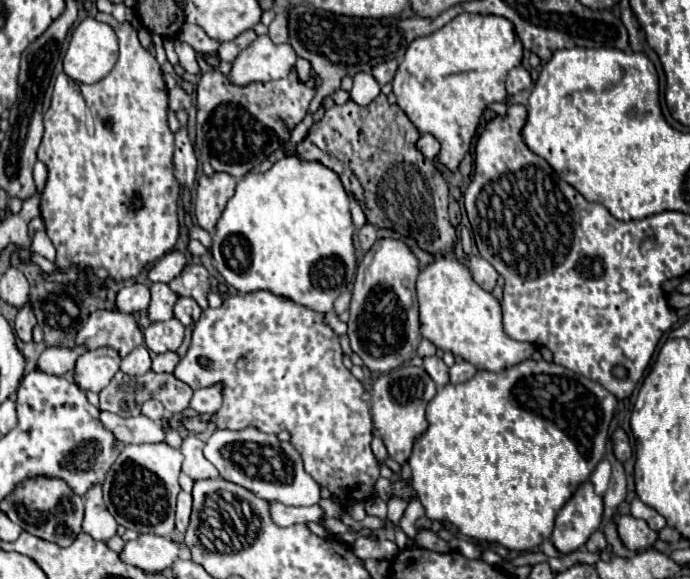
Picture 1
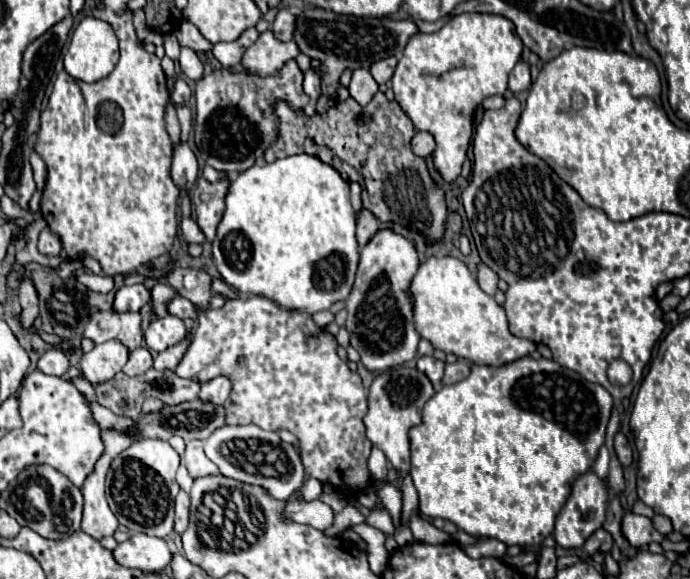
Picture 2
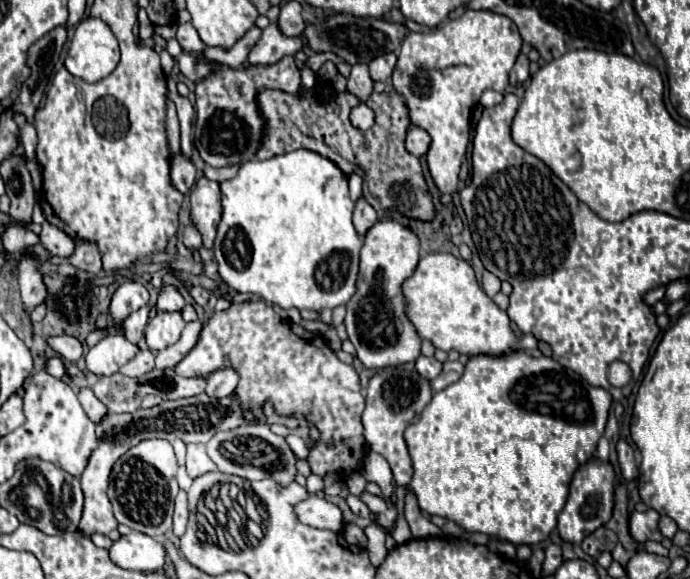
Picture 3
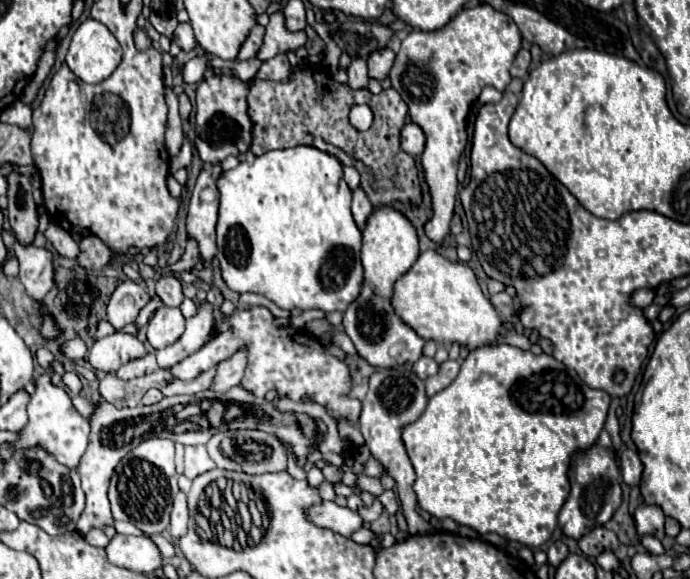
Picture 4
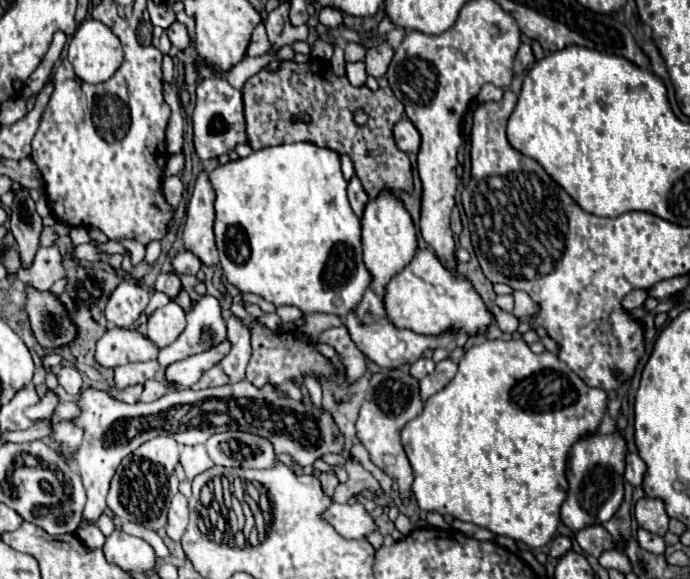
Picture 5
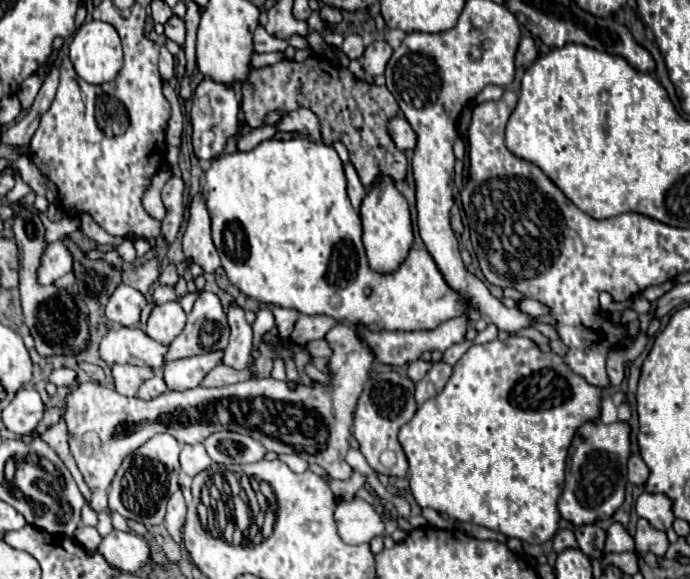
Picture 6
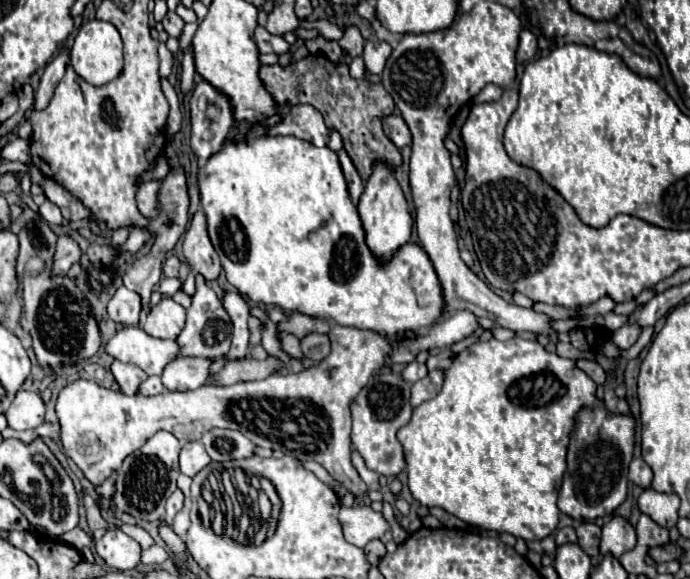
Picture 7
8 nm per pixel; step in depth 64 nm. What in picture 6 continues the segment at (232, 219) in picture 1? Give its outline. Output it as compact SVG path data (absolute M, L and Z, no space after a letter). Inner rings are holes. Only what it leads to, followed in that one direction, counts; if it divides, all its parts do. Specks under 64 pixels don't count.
M292 138L292 140L264 140L260 142L256 148L248 150L248 152L240 152L236 150L234 154L222 154L218 158L212 160L210 168L204 172L204 182L202 182L202 196L206 200L208 212L210 212L210 226L212 226L212 240L214 246L220 254L222 260L222 268L226 270L228 280L246 296L258 300L258 302L266 302L266 304L274 304L274 306L282 306L282 308L294 308L302 314L326 314L332 316L338 322L346 322L350 326L360 326L366 328L370 332L380 332L380 330L392 330L392 332L414 332L414 330L434 330L440 322L446 322L454 316L460 316L462 312L472 314L472 310L466 306L466 302L446 284L444 276L440 274L438 266L434 264L432 256L428 254L428 250L424 248L410 248L406 260L398 266L398 270L390 272L390 274L380 274L374 272L368 264L366 258L366 250L362 246L362 224L360 224L360 216L358 212L352 208L348 194L346 194L346 176L342 170L342 160L338 158L336 150L332 150L326 144L314 144L310 140L304 138Z

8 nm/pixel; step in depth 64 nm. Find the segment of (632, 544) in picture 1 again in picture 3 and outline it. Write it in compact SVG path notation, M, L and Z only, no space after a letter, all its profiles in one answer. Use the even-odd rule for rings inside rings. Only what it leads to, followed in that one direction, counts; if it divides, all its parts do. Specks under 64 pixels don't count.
M646 510L646 512L632 512L630 514L630 534L634 536L634 540L638 540L640 544L646 540L656 540L662 542L662 534L658 530L658 520L660 514L656 510Z

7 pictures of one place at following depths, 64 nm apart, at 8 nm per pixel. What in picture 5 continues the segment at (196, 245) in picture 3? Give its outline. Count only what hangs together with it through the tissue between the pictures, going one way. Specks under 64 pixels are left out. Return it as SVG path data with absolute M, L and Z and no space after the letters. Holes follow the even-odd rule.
M184 250L184 252L180 252L180 254L173 259L172 266L173 271L176 274L196 275L202 266L202 263L194 254L192 254L192 252Z

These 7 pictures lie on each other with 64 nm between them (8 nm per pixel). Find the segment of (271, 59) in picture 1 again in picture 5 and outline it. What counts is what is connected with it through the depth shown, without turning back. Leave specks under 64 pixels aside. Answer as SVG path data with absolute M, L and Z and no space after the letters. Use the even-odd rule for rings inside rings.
M282 2L266 18L266 32L274 46L272 50L280 50L282 46L290 46L296 40L308 38L308 26L306 24L292 26L292 22L288 20L288 10L290 10L290 2Z

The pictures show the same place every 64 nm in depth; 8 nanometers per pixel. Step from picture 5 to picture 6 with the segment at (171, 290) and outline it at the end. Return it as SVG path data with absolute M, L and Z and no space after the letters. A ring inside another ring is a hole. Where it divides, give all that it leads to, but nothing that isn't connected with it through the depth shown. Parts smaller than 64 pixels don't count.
M168 264L162 272L160 272L160 278L158 278L158 284L176 284L178 282L178 270L176 270L176 264Z

